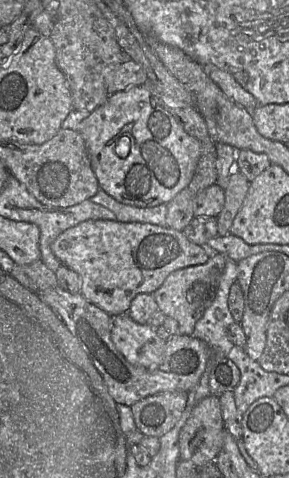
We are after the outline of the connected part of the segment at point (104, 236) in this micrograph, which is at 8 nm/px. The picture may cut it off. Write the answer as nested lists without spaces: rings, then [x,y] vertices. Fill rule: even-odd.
[[[88,220],[60,234],[52,243],[54,256],[75,271],[81,279],[81,295],[111,317],[128,314],[135,296],[153,294],[167,276],[178,269],[205,264],[210,256],[204,247],[189,241],[182,231],[149,223],[119,222],[111,220]]]

